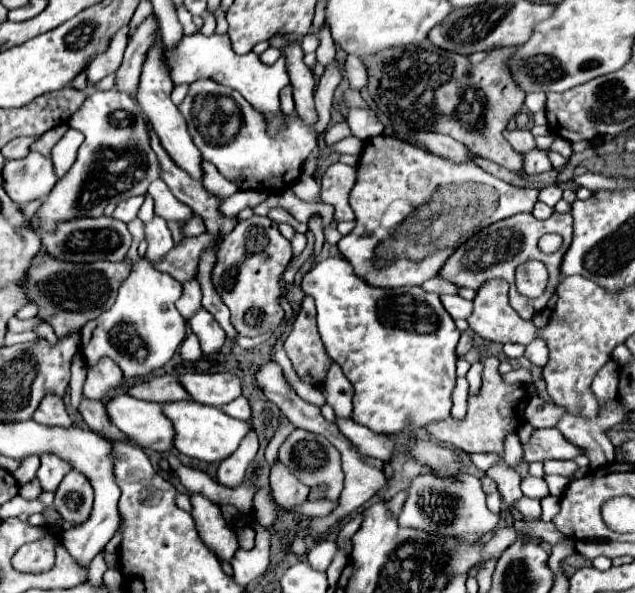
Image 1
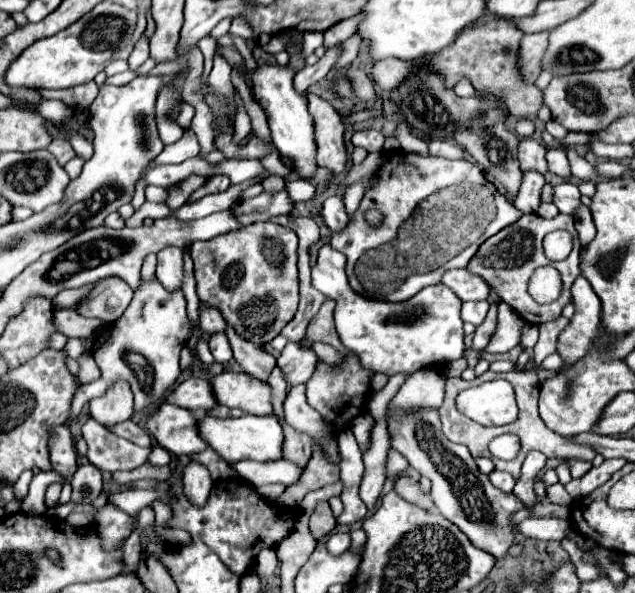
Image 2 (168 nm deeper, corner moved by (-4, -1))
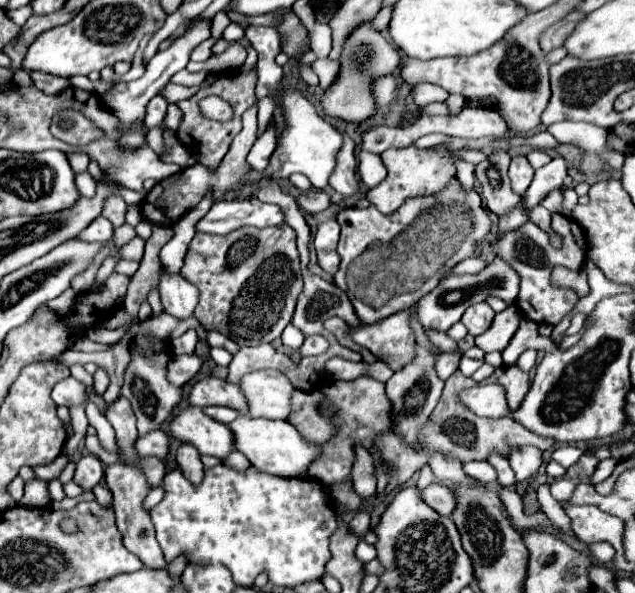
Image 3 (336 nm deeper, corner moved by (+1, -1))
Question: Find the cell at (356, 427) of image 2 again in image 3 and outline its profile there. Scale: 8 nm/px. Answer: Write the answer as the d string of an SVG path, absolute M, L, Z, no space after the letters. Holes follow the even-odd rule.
M357 447L357 459L353 465L353 489L361 499L369 499L375 495L375 473L373 461L365 447Z

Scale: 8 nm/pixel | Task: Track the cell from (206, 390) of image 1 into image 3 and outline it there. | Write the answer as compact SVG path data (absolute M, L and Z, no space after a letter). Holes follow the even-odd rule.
M263 369L249 373L239 385L249 403L251 417L265 419L289 419L291 415L291 393L295 387L291 381L275 369Z

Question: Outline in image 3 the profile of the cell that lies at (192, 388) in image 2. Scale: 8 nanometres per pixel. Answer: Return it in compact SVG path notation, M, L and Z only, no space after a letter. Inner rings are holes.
M205 377L193 385L189 395L191 405L207 407L207 405L225 405L237 409L241 415L249 415L247 399L239 385L231 385L229 381L217 377Z

